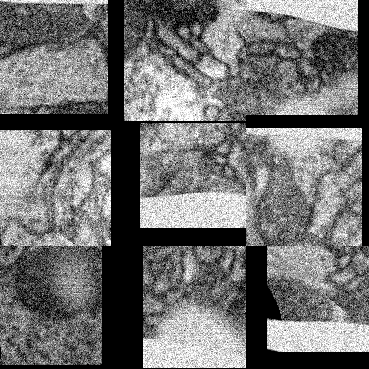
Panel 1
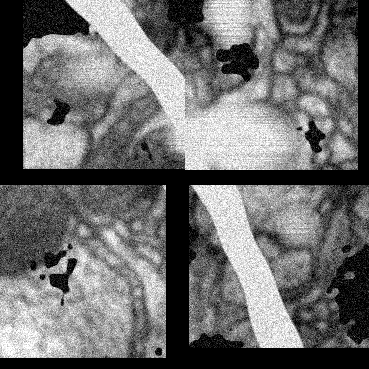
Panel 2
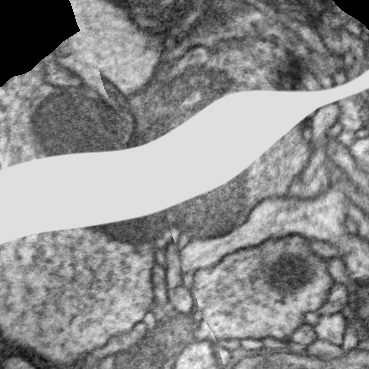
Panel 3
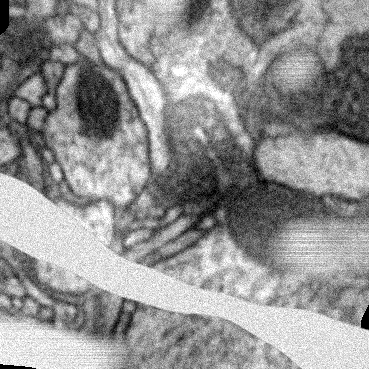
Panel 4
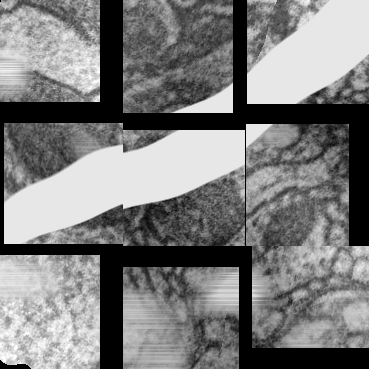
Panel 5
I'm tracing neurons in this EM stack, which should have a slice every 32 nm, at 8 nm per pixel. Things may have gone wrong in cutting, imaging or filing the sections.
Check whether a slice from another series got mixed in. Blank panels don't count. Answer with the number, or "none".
none

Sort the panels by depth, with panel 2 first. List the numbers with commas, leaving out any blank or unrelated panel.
2, 4, 5, 3, 1

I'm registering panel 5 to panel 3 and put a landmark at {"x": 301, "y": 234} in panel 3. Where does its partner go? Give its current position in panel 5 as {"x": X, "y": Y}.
{"x": 292, "y": 188}

